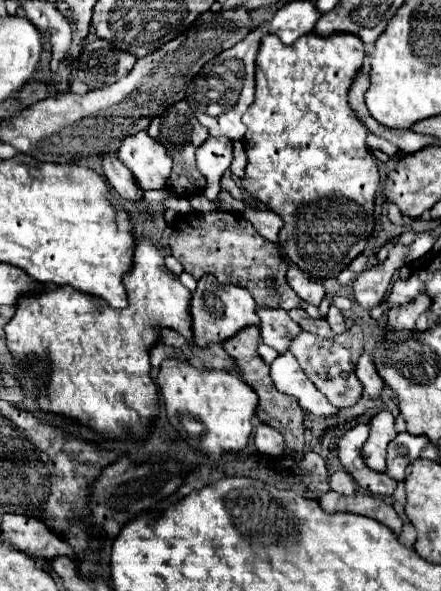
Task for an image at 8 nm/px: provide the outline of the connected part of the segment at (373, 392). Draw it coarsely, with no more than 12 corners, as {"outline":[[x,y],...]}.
{"outline":[[362,353],[356,375],[364,395],[378,399],[384,381],[376,373],[370,357]]}

